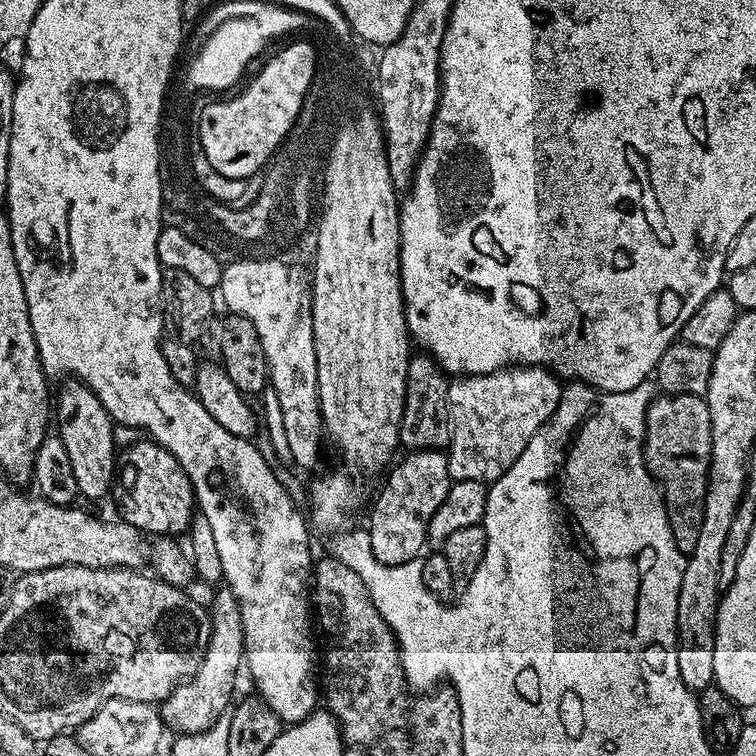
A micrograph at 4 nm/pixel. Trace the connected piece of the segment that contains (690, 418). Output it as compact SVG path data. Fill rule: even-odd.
M690 394L657 395L648 406L644 423L644 464L664 494L670 534L674 534L674 542L680 547L680 552L685 558L694 550L694 545L698 542L698 534L702 531L702 514L708 489L708 471L712 453L711 425L707 399L704 396L691 396Z

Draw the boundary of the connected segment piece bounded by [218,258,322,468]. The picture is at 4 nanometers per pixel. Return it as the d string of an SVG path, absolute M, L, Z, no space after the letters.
M255 258L236 260L225 267L219 295L224 295L227 311L233 316L245 316L254 322L254 330L258 330L258 338L262 338L262 350L268 359L268 379L275 394L278 394L279 405L282 406L283 425L286 426L286 439L293 454L292 464L301 464L304 468L312 468L316 464L316 455L320 452L319 440L322 440L322 421L320 419L320 399L318 398L318 366L314 350L314 334L312 333L312 309L310 307L310 284L299 276L299 271L291 271L280 264L259 264Z

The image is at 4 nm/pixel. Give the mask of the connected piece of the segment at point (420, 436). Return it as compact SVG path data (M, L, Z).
M413 355L406 370L406 398L400 423L400 443L405 449L422 448L447 449L452 441L452 419L448 405L448 385L446 373L431 356Z

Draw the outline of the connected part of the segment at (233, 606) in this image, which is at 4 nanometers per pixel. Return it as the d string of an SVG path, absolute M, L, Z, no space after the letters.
M235 602L210 604L208 609L211 614L212 630L202 665L191 679L180 684L159 705L165 725L169 729L174 728L175 733L181 735L205 732L213 727L219 717L229 709L235 697L234 688L238 672L242 670L244 635L240 605Z

